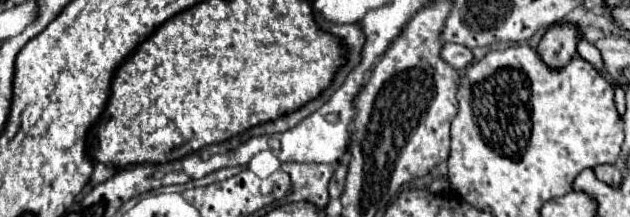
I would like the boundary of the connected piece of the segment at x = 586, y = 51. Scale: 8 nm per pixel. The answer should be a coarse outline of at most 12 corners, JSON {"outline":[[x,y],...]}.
{"outline":[[580,41],[577,52],[580,56],[603,70],[599,50],[588,41]]}

